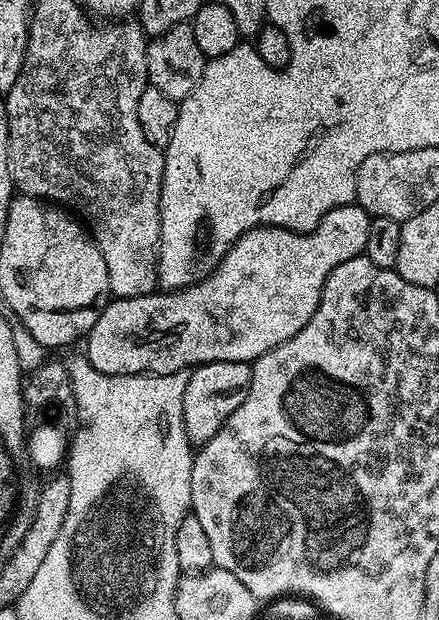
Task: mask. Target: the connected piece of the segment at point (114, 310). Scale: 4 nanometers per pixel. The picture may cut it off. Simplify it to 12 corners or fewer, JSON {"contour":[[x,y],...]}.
{"contour":[[353,203],[249,228],[200,284],[108,302],[110,376],[253,362],[363,255]]}

